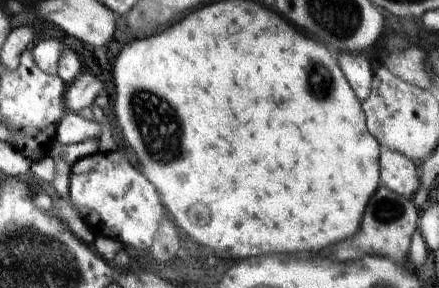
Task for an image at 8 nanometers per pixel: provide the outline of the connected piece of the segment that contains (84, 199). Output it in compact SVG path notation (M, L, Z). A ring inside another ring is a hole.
M120 150L106 153L98 151L72 164L70 199L74 208L85 216L95 236L118 240L125 248L151 248L161 223L169 219L157 189Z

